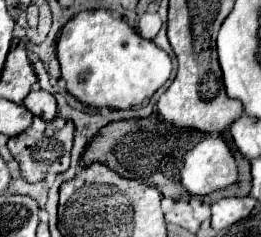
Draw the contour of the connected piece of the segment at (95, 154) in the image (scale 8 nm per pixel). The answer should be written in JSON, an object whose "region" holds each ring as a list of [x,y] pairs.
{"region":[[[158,117],[148,119],[128,119],[128,121],[112,121],[106,127],[102,127],[92,141],[88,143],[84,151],[84,163],[102,163],[114,169],[118,175],[126,179],[136,179],[142,183],[150,183],[162,191],[164,197],[170,199],[186,199],[188,191],[180,183],[180,169],[182,169],[182,157],[188,149],[194,147],[200,139],[204,139],[208,133],[196,131],[196,129],[170,129],[174,125],[166,125]]]}

